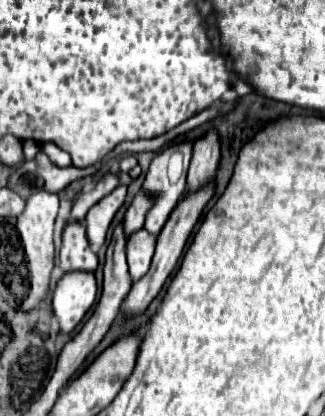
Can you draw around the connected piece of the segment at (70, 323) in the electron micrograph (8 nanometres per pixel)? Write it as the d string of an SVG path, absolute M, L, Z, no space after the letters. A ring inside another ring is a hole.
M91 272L65 274L53 292L53 314L59 322L59 332L69 334L93 306L97 294L95 276Z

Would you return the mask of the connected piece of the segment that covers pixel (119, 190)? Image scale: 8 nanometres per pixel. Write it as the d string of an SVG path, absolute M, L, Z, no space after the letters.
M117 186L115 192L105 196L105 200L99 200L99 204L95 204L95 208L91 208L91 212L87 214L85 230L93 252L99 252L99 248L105 244L105 236L113 222L113 216L125 202L125 192L127 186Z

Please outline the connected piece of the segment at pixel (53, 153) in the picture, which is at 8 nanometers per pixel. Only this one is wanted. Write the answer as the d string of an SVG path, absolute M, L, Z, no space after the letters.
M45 142L45 144L41 144L41 150L49 156L49 160L53 162L53 164L57 164L57 166L69 166L71 164L71 158L67 156L67 152L63 152L57 144L53 144L53 142Z

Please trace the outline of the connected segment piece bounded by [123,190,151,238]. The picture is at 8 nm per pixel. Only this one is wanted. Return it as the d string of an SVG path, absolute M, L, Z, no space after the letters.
M141 190L133 204L129 206L127 214L125 214L125 220L123 220L123 228L125 228L125 238L129 238L133 232L141 230L143 228L143 222L145 222L145 214L147 210L151 208L151 198Z

